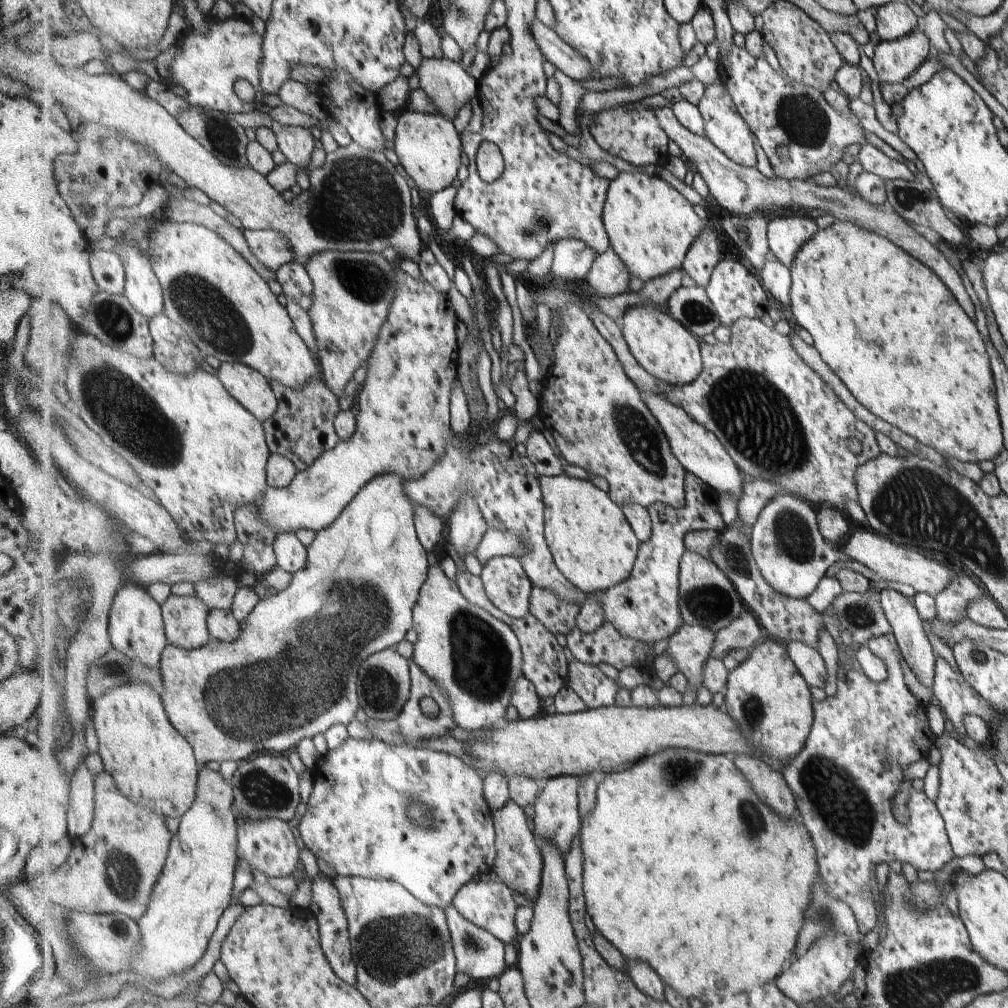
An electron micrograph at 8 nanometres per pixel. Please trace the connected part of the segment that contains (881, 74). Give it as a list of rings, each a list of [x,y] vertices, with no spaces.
[[[918,27],[909,35],[892,41],[881,40],[875,46],[871,60],[878,74],[879,86],[882,82],[903,84],[907,80],[930,54],[927,37]]]

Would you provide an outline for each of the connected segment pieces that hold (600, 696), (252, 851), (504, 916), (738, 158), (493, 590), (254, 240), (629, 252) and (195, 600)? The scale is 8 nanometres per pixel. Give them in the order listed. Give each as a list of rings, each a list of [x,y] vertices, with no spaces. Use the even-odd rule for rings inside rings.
[[[575,659],[568,666],[568,685],[585,701],[589,709],[616,704],[617,681],[608,678],[597,665]]]
[[[267,819],[239,825],[240,855],[243,856],[251,867],[262,871],[268,879],[271,877],[292,877],[293,872],[299,868],[299,844],[297,832],[291,830],[287,821],[281,819]]]
[[[474,878],[457,893],[453,905],[473,924],[492,932],[504,944],[513,944],[520,934],[520,930],[516,925],[516,914],[520,910],[520,906],[515,902],[511,890],[513,888],[505,884],[500,878],[497,878],[495,882],[483,882]]]
[[[719,81],[706,87],[705,94],[698,107],[704,118],[705,135],[737,164],[755,168],[757,166],[756,134],[741,116],[741,113],[738,112],[737,105],[724,81]]]
[[[512,556],[490,558],[479,577],[491,602],[505,614],[520,619],[530,613],[530,596],[534,584],[524,564]]]
[[[243,229],[253,254],[272,273],[276,273],[284,264],[296,260],[288,238],[279,231]]]
[[[620,172],[619,176],[610,182],[610,189],[608,192],[608,199],[606,200],[606,205],[604,206],[604,223],[610,236],[611,246],[613,250],[621,257],[621,260],[628,266],[632,276],[640,278],[642,281],[647,282],[656,279],[658,276],[663,276],[669,274],[670,272],[679,270],[684,266],[685,257],[688,255],[689,249],[692,244],[696,242],[699,235],[704,231],[705,220],[697,216],[697,212],[693,210],[693,205],[687,197],[677,190],[667,179],[661,176],[649,176],[646,174]]]
[[[197,593],[186,597],[171,595],[162,604],[168,644],[185,650],[204,647],[212,639],[208,627],[210,610]]]

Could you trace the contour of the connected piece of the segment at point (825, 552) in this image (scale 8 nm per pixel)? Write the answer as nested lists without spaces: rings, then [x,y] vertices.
[[[791,493],[777,495],[761,510],[751,531],[752,552],[764,574],[765,580],[773,585],[775,591],[796,599],[806,599],[820,586],[827,570],[837,561],[847,560],[842,550],[833,546],[820,531],[818,509],[809,501]]]

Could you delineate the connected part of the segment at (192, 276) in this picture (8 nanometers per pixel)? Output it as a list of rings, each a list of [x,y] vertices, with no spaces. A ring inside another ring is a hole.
[[[167,219],[157,221],[149,235],[149,253],[153,271],[159,277],[164,292],[164,313],[171,320],[179,323],[189,333],[193,342],[200,346],[201,354],[211,368],[219,369],[222,363],[235,364],[241,362],[249,365],[251,368],[257,369],[268,379],[276,378],[283,382],[283,384],[291,385],[297,390],[303,388],[309,379],[315,377],[322,378],[324,376],[324,370],[319,362],[319,358],[312,352],[312,349],[308,347],[303,338],[301,338],[300,333],[297,332],[296,324],[293,322],[292,317],[289,316],[287,307],[279,304],[279,299],[277,300],[277,296],[271,292],[271,288],[269,288],[269,284],[267,284],[264,276],[261,276],[261,273],[257,272],[257,269],[245,258],[244,254],[240,253],[228,240],[225,240],[218,232],[201,223],[185,223]]]

